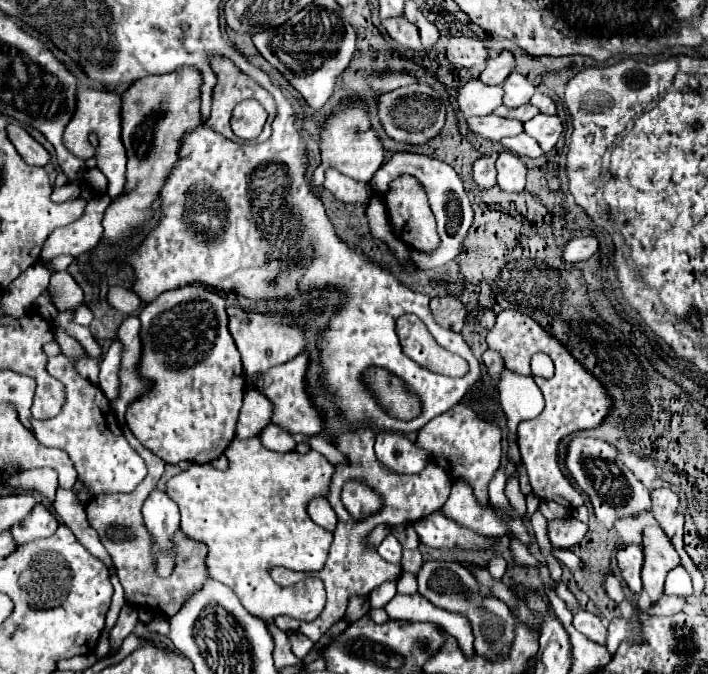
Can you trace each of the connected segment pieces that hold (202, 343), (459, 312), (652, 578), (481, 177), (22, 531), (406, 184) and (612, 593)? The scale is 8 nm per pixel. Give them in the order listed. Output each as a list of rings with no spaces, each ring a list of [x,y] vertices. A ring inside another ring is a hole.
[[[192,284],[186,288],[176,288],[170,292],[164,292],[162,296],[158,296],[158,300],[150,302],[142,314],[140,314],[140,322],[142,322],[142,330],[140,330],[140,338],[142,338],[142,364],[140,364],[140,374],[144,378],[148,378],[152,382],[150,390],[146,392],[146,396],[142,396],[142,400],[136,400],[134,404],[130,404],[128,412],[126,412],[126,424],[132,430],[132,434],[156,456],[160,456],[164,462],[168,464],[178,464],[182,460],[186,462],[194,462],[194,464],[206,464],[216,460],[220,454],[224,454],[226,446],[234,440],[234,430],[236,430],[236,420],[238,420],[238,412],[242,406],[242,396],[244,396],[244,370],[242,370],[242,362],[240,362],[240,352],[228,332],[228,316],[226,316],[226,300],[220,292],[210,290],[208,286],[202,284]],[[190,342],[196,344],[194,350],[190,350]]]
[[[436,296],[430,300],[430,308],[432,314],[436,316],[436,320],[444,326],[450,328],[454,332],[460,332],[466,318],[468,318],[468,308],[464,302],[460,302],[454,296]]]
[[[650,526],[644,532],[644,566],[642,566],[642,584],[652,604],[664,594],[666,574],[680,564],[680,556],[670,544],[668,536],[660,526]]]
[[[492,152],[490,156],[482,156],[474,162],[474,180],[478,186],[494,186],[496,184],[496,158],[498,152]]]
[[[36,504],[22,524],[14,524],[12,534],[16,538],[16,544],[24,544],[42,536],[52,536],[56,528],[58,528],[56,516],[44,504]]]
[[[400,176],[398,180],[394,180],[392,186],[390,186],[390,192],[384,196],[384,202],[386,202],[386,210],[390,214],[390,220],[394,224],[394,234],[402,242],[406,242],[410,248],[416,248],[416,250],[422,250],[422,252],[430,252],[438,246],[440,238],[438,238],[438,232],[436,232],[434,214],[428,208],[426,194],[424,194],[422,186],[412,176]]]
[[[608,574],[608,580],[606,580],[606,592],[608,592],[608,596],[610,596],[616,604],[620,604],[620,602],[624,600],[622,584],[620,584],[620,580],[616,580],[612,574]]]

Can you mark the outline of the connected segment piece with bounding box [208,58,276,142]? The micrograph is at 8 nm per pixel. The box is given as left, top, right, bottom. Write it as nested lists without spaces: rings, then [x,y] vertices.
[[[214,58],[214,70],[218,70],[218,80],[213,90],[212,114],[208,118],[208,124],[212,130],[216,130],[218,134],[222,134],[224,138],[232,140],[236,138],[230,130],[230,114],[232,108],[242,102],[244,98],[254,98],[258,100],[264,110],[268,112],[268,122],[264,126],[264,134],[260,134],[260,142],[268,140],[272,134],[272,120],[276,116],[276,108],[274,108],[274,98],[262,88],[258,86],[254,80],[250,80],[248,76],[244,76],[230,60],[224,58]]]

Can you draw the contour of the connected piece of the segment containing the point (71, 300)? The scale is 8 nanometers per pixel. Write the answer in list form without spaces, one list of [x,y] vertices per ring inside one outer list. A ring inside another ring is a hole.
[[[54,272],[48,286],[58,310],[74,310],[82,302],[82,290],[68,272]]]

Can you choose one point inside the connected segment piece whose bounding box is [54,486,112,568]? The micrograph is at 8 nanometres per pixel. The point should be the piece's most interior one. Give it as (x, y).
(66, 504)

